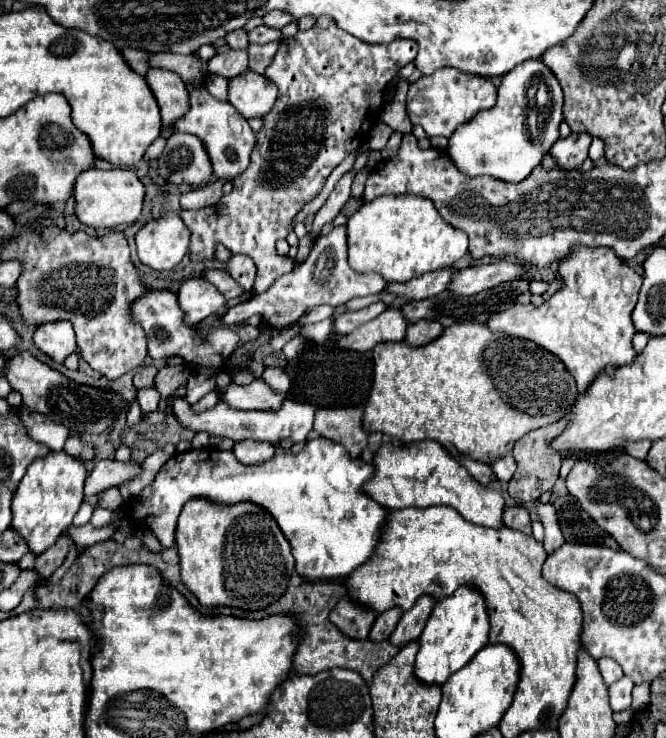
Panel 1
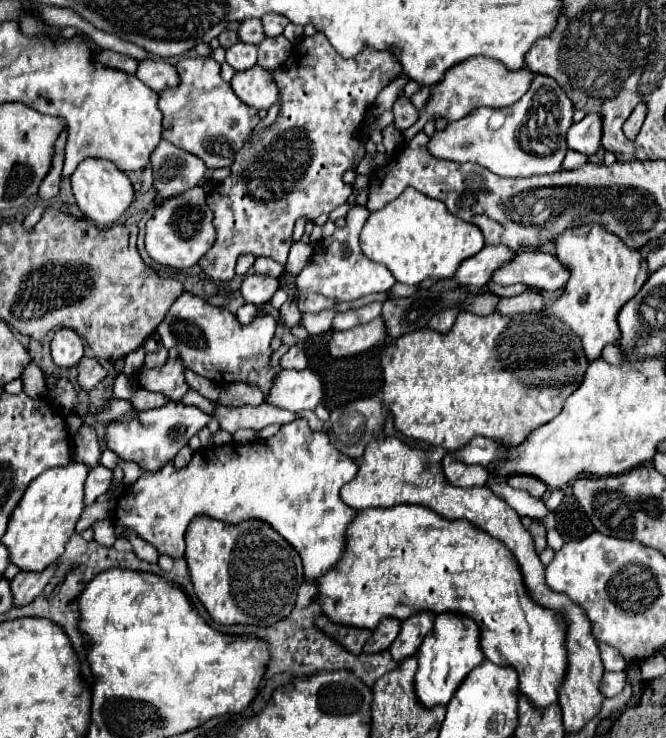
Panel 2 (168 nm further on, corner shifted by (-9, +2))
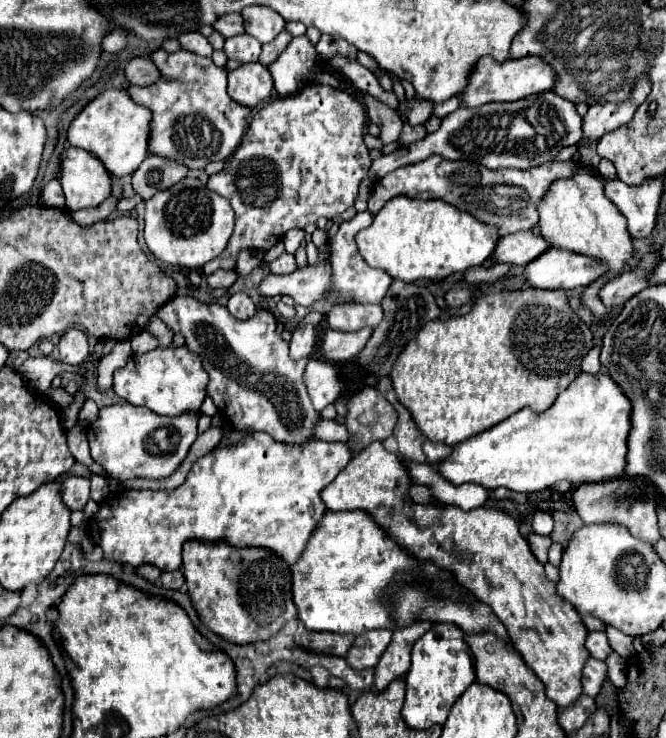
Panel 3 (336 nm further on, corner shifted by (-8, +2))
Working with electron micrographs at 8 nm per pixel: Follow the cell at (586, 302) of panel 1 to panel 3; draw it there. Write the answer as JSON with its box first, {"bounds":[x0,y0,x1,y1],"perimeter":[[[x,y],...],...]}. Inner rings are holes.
{"bounds":[538,159,632,319],"perimeter":[[[582,159],[576,161],[578,161],[578,169],[574,171],[574,177],[554,181],[550,189],[544,193],[542,201],[538,203],[538,229],[554,247],[570,249],[574,253],[584,253],[608,265],[608,273],[602,275],[592,285],[584,287],[582,291],[582,305],[588,307],[596,319],[604,319],[608,309],[598,299],[598,291],[606,281],[620,275],[622,267],[632,257],[632,241],[630,241],[630,233],[626,231],[626,221],[622,213],[604,195],[604,185],[602,181],[598,181],[594,167],[590,167]]]}

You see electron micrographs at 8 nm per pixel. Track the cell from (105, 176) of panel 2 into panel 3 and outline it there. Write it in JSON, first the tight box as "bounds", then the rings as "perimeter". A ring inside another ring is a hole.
{"bounds":[60,147,110,211],"perimeter":[[[66,147],[60,153],[60,185],[66,197],[66,209],[78,211],[88,207],[98,207],[104,199],[110,197],[110,175],[98,159],[78,147]]]}

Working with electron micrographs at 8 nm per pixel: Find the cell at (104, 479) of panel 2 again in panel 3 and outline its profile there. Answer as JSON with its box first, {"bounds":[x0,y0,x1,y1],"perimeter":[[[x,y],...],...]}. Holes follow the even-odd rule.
{"bounds":[60,477,90,511],"perimeter":[[[66,477],[60,485],[62,503],[70,511],[82,511],[86,501],[90,499],[90,479],[86,477]]]}

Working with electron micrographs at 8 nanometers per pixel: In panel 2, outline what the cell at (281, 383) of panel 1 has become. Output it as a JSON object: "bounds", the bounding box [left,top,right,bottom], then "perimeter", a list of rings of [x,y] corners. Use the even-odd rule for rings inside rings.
{"bounds":[281,347,307,371],"perimeter":[[[291,347],[283,357],[281,357],[281,369],[295,369],[295,371],[301,371],[307,367],[307,355],[305,355],[305,349],[301,347]]]}

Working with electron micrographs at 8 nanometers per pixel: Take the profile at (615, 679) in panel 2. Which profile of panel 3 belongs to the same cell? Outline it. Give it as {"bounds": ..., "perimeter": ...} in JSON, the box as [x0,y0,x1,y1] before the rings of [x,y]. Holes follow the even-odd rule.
{"bounds":[582,657,606,697],"perimeter":[[[588,657],[584,669],[582,669],[582,693],[596,697],[600,693],[600,687],[606,679],[606,663],[598,661],[594,657]]]}

